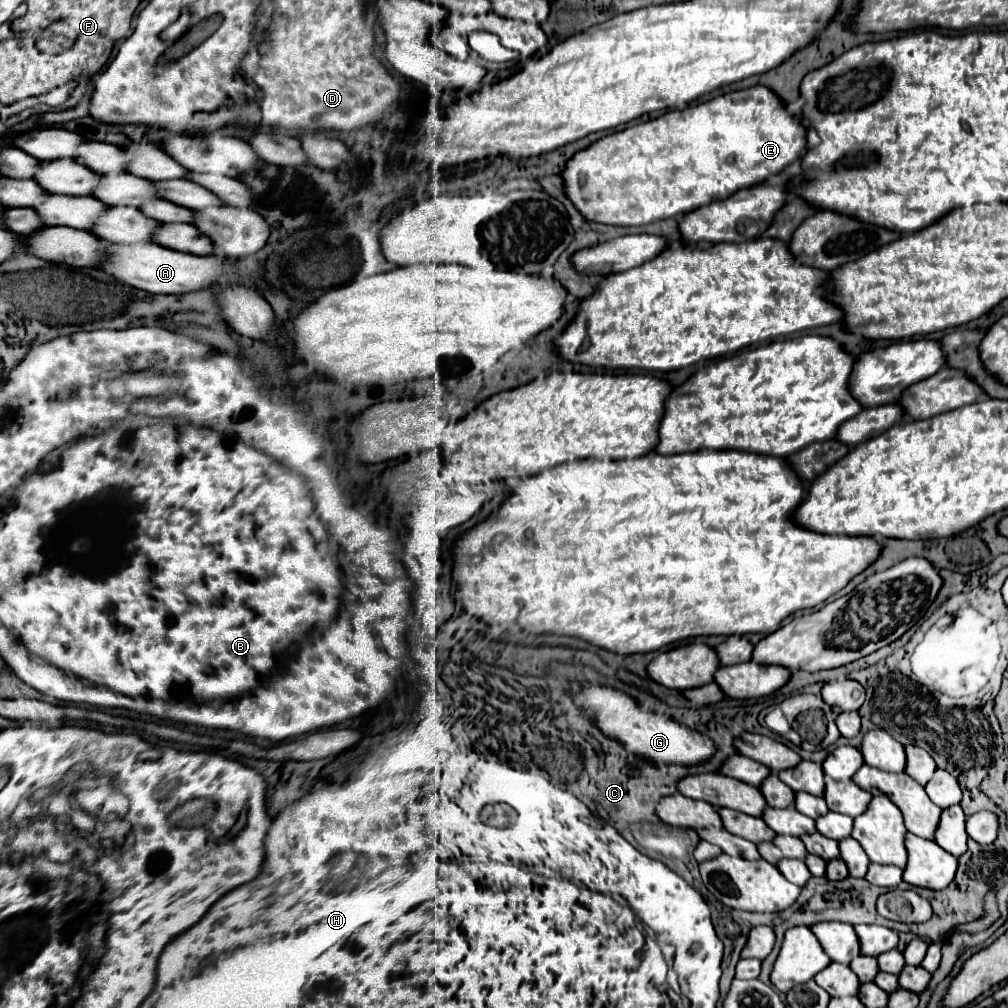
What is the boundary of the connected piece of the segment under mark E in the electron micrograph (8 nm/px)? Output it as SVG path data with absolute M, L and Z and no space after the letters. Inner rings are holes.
M753 86L685 110L671 110L655 120L603 136L567 162L563 172L565 192L587 220L615 226L641 226L691 212L713 200L725 200L725 196L741 188L749 188L783 172L785 166L799 160L805 150L807 128L801 118L789 114L785 102L771 88Z

